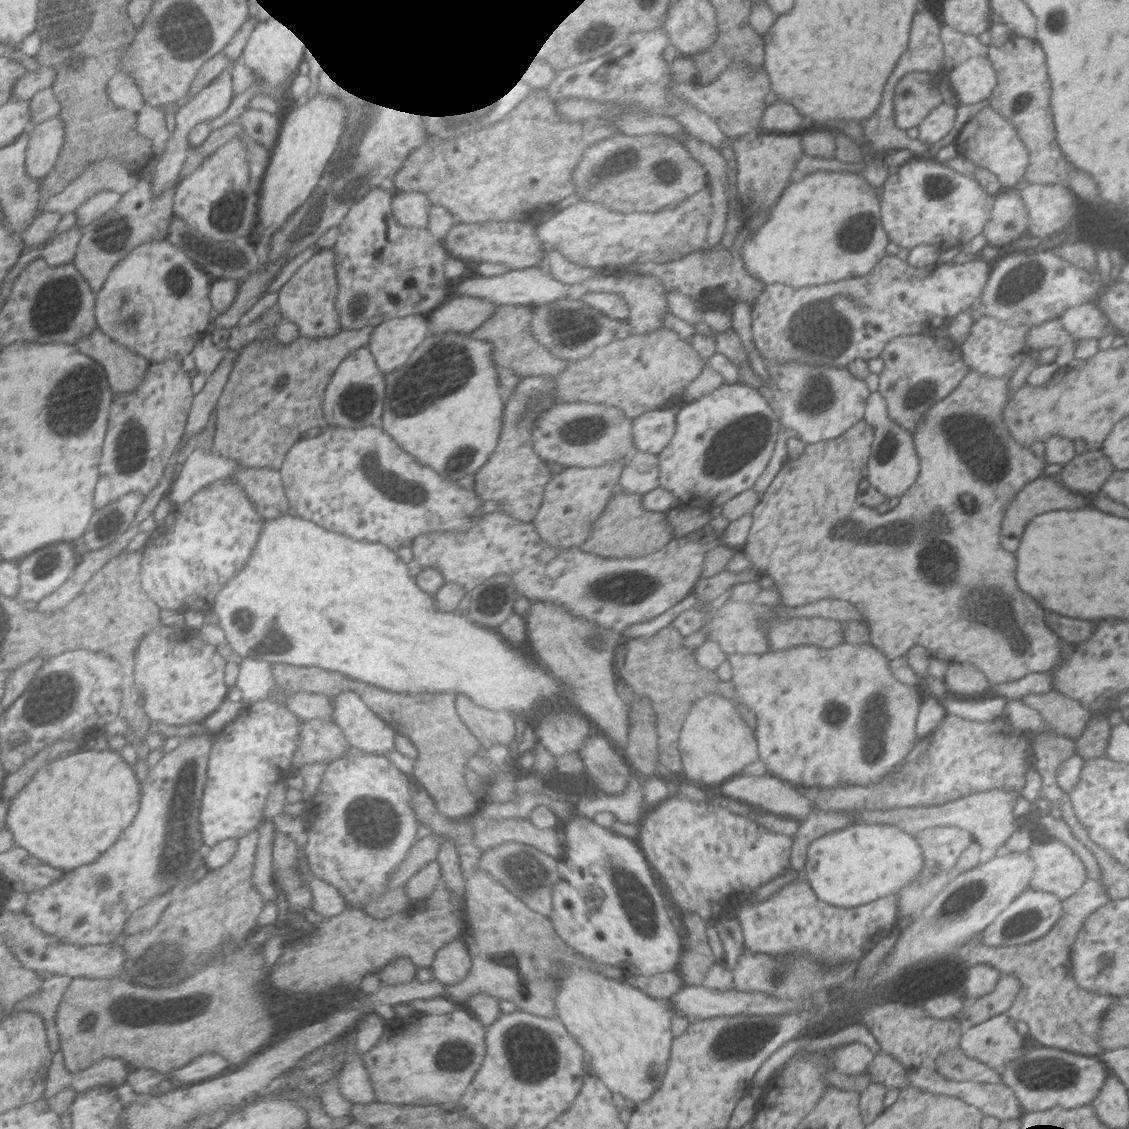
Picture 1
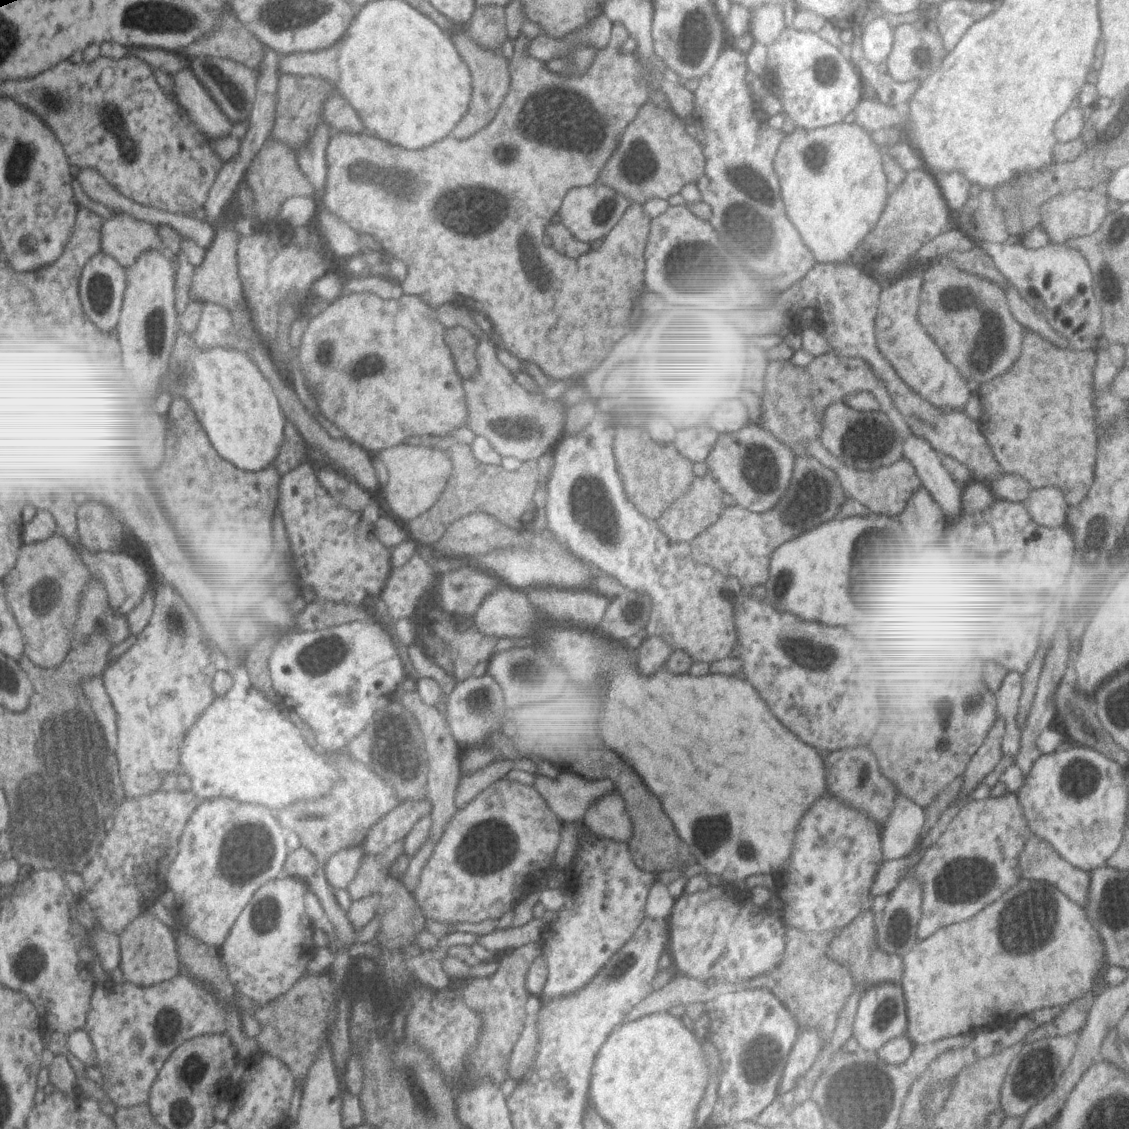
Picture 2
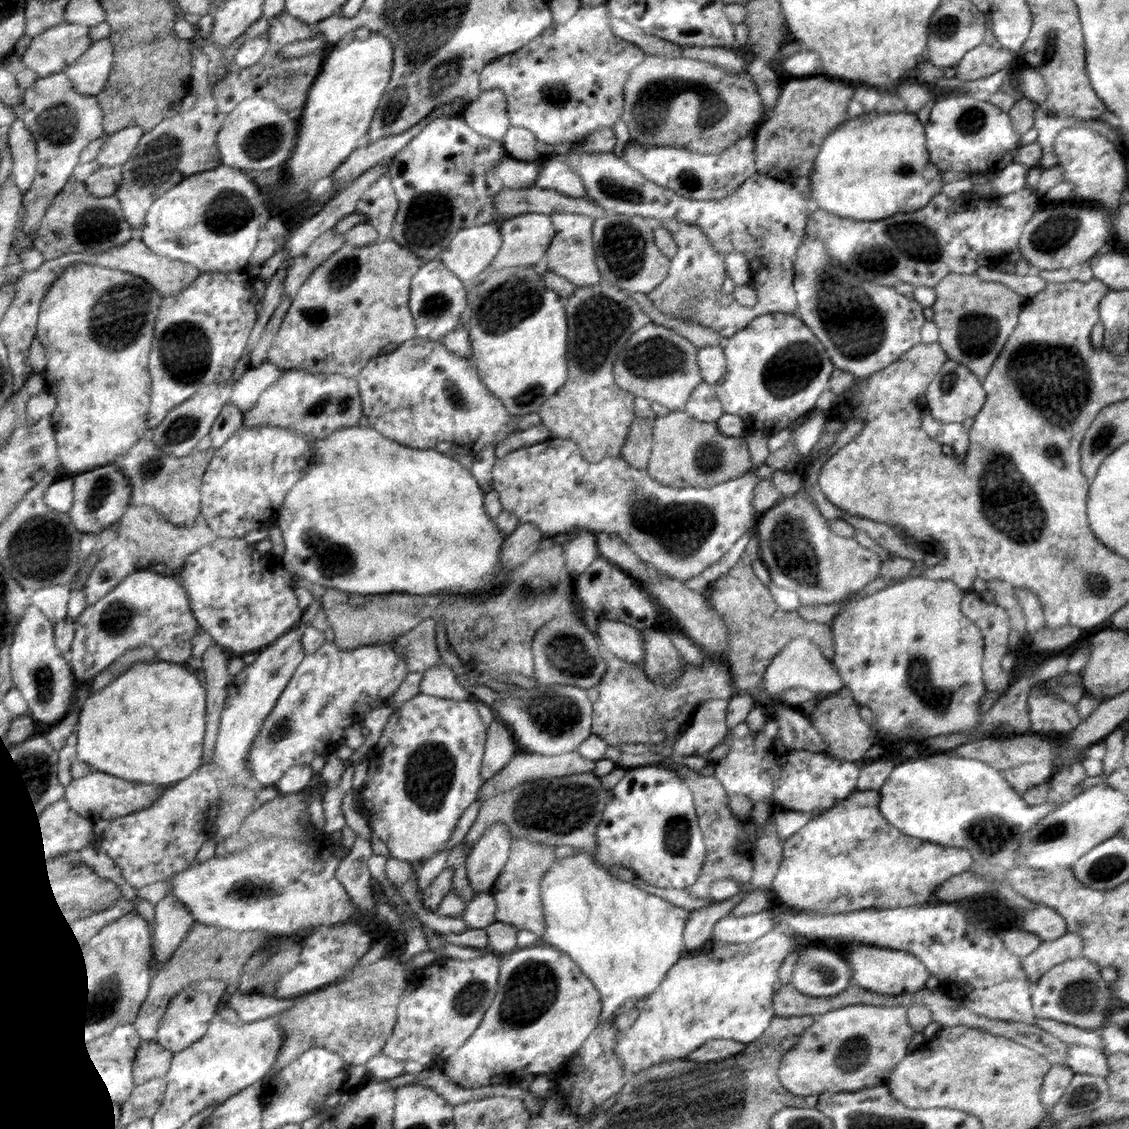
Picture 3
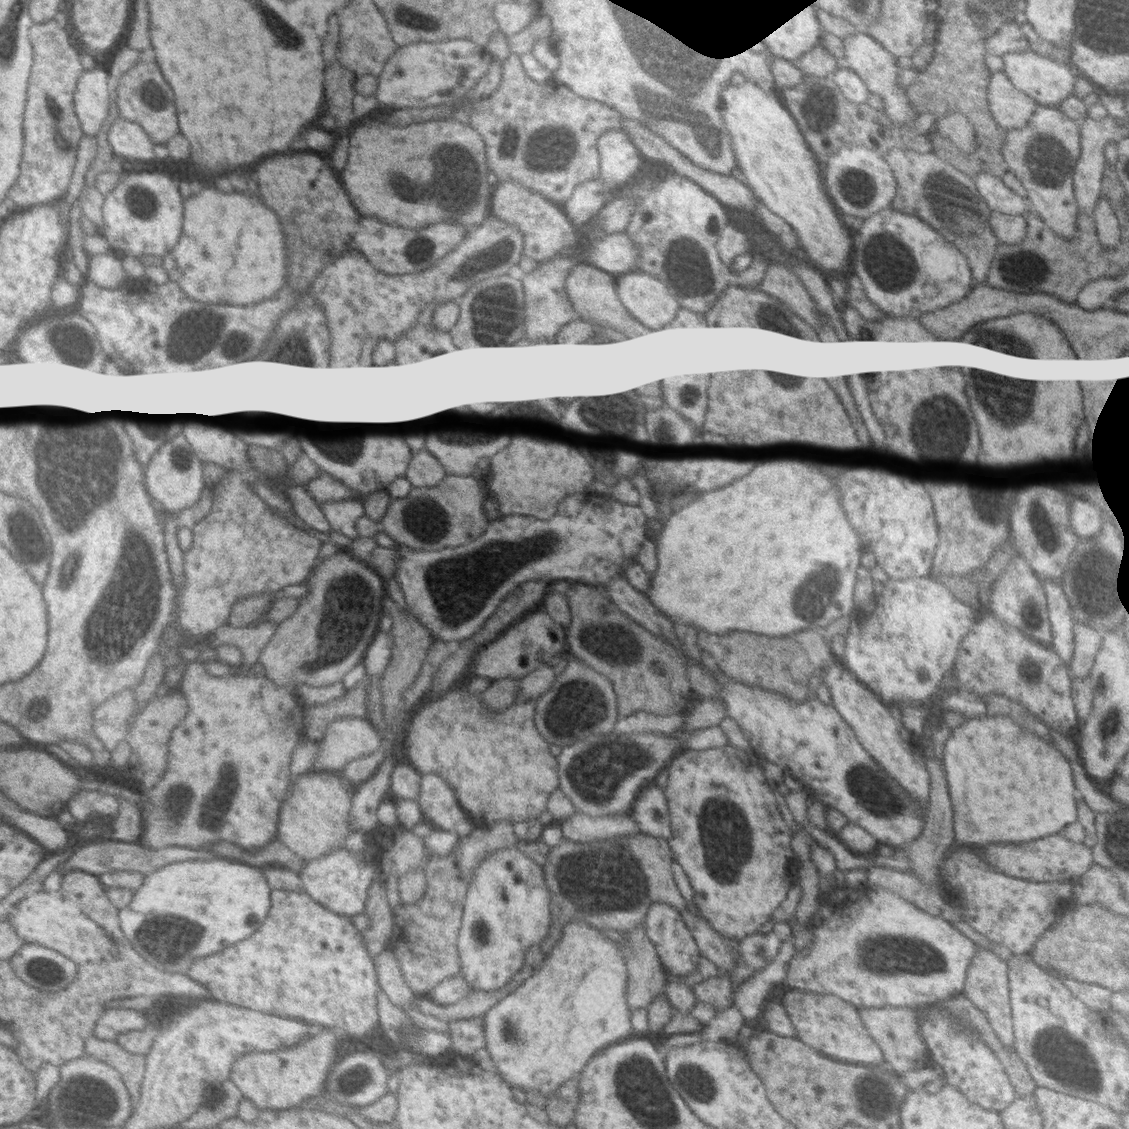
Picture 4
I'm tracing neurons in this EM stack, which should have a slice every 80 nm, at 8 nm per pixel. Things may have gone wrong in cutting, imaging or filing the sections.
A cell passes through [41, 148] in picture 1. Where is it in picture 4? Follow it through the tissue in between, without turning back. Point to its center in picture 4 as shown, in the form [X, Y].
[1011, 110]

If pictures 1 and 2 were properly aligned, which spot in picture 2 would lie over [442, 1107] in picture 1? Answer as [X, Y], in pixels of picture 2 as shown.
[222, 954]

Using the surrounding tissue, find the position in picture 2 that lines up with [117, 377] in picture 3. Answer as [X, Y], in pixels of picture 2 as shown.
[978, 952]

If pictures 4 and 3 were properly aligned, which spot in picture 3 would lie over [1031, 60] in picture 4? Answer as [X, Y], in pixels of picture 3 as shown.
[71, 26]

